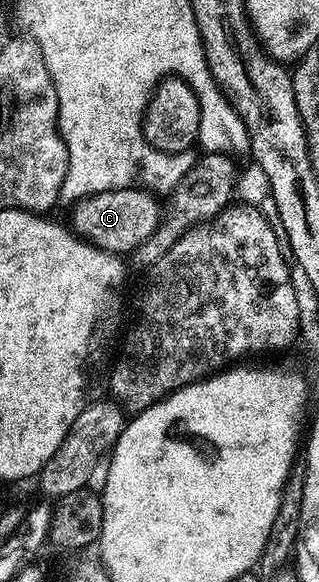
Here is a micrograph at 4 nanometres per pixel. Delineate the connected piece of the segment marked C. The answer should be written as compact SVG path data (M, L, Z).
M140 186L110 189L108 192L99 192L87 196L84 200L75 201L71 205L71 227L97 248L115 250L120 254L146 243L160 224L160 204L151 196L153 194L151 191L138 187Z

